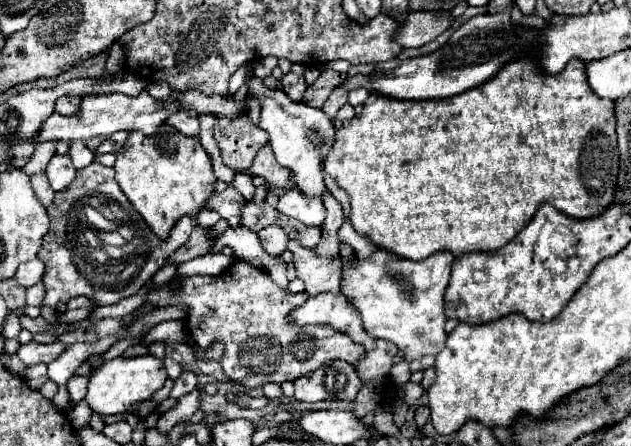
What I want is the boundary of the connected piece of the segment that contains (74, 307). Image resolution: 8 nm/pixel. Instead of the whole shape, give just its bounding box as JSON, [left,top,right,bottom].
[56,296,96,323]

